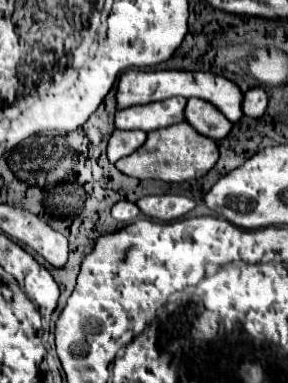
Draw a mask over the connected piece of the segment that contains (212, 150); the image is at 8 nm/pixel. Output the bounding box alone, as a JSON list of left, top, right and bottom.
[115,121,219,183]

